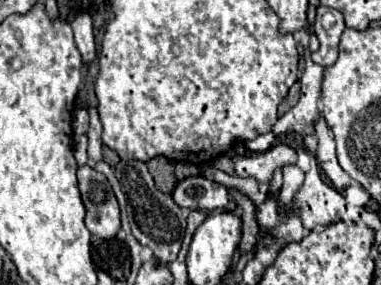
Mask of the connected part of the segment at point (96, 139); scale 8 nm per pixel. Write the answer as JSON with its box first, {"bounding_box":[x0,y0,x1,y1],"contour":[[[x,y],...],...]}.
{"bounding_box":[88,109,102,161],"contour":[[[88,109],[90,111],[90,131],[88,131],[88,157],[92,161],[102,159],[102,123],[98,117],[98,109]]]}

